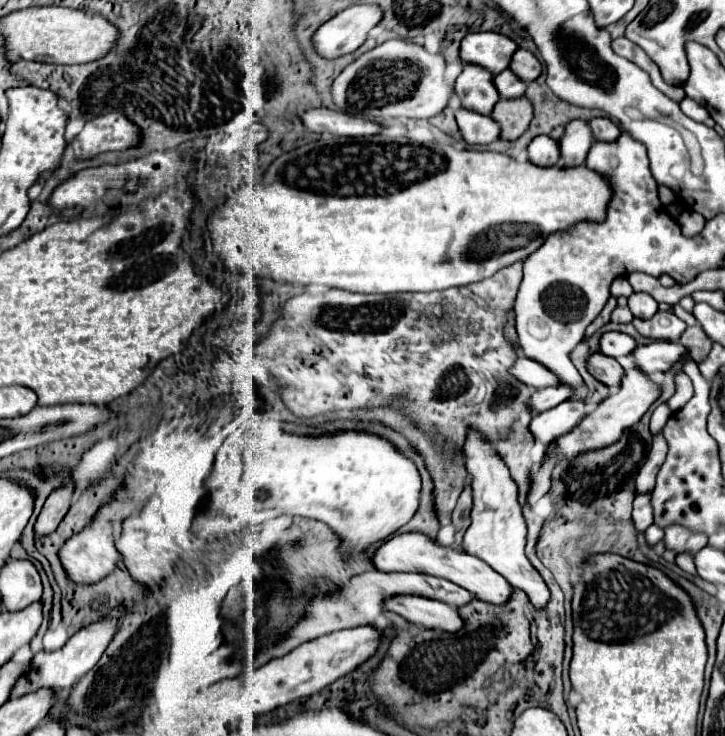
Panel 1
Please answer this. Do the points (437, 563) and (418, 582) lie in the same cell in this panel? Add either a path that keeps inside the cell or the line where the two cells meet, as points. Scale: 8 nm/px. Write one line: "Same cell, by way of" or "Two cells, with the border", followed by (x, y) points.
Two cells, with the border (416, 573), (425, 573), (432, 575), (432, 577), (447, 579), (470, 591), (474, 597)

